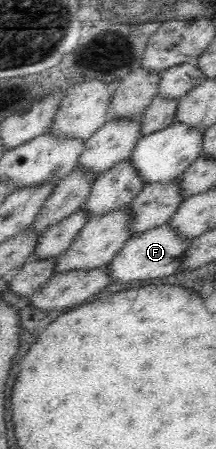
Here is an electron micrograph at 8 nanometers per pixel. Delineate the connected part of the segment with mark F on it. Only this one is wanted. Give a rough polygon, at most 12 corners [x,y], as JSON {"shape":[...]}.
{"shape":[[167,224],[131,236],[108,263],[111,284],[173,275],[189,239]]}

